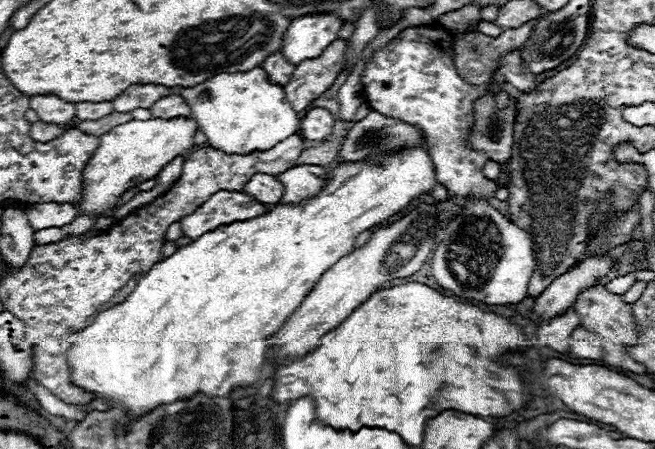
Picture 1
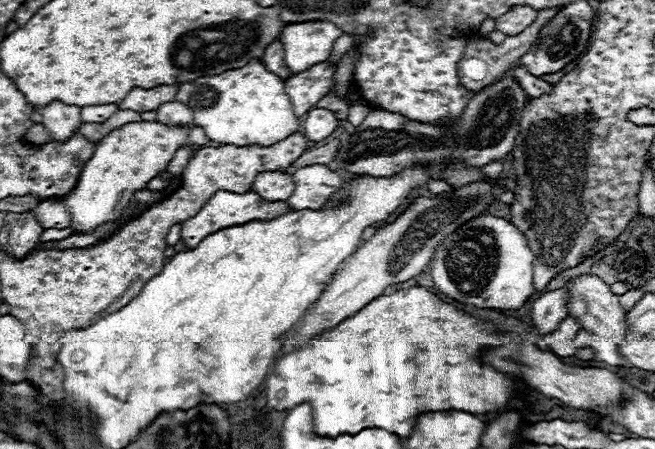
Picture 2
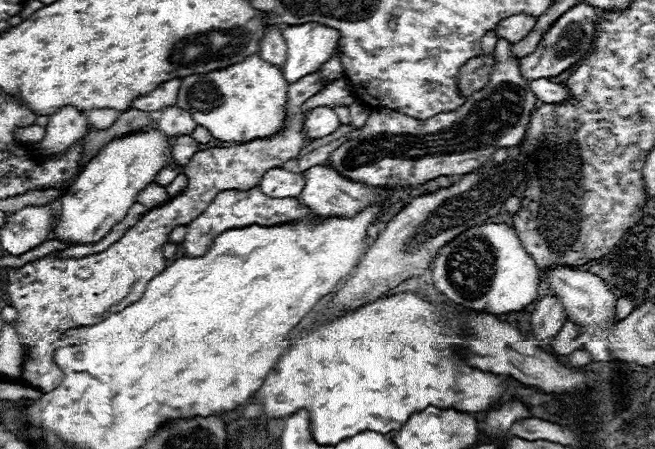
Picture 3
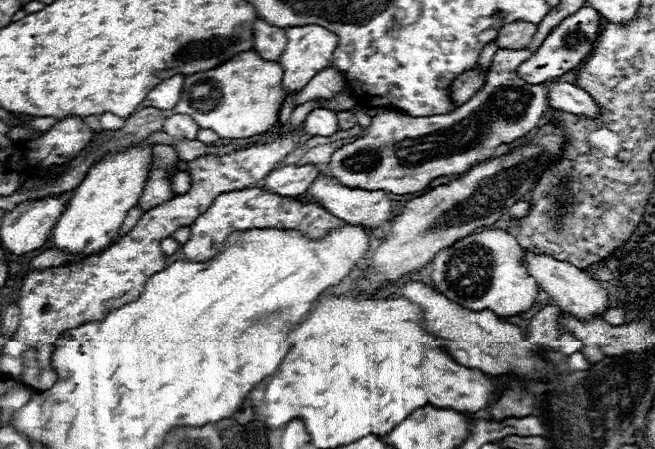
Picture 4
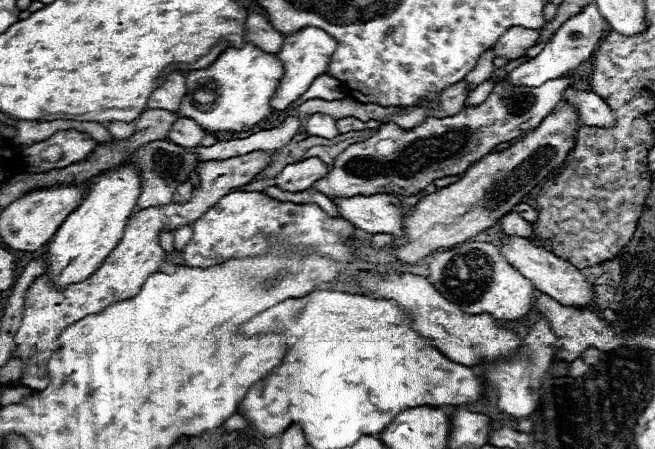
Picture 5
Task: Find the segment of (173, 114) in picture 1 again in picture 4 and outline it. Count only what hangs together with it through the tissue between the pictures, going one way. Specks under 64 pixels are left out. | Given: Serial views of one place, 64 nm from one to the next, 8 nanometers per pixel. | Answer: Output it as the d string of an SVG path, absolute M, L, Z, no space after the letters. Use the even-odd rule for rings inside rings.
M174 114L166 118L164 124L164 132L168 136L172 136L176 142L184 142L184 140L196 140L200 126L186 114Z

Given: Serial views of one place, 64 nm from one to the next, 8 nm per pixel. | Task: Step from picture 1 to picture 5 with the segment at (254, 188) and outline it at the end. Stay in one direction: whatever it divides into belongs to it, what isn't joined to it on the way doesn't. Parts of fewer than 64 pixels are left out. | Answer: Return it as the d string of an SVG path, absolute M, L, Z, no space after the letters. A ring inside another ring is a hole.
M308 158L286 166L276 176L276 186L282 188L284 192L302 192L318 178L328 176L328 172L330 172L330 166L326 162L322 162L320 158Z

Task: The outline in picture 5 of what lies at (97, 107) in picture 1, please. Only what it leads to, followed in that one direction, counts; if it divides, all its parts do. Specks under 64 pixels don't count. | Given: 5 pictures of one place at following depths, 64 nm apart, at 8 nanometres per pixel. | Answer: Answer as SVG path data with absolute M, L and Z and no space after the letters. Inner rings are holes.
M110 124L108 130L110 130L110 134L112 134L114 138L128 140L128 138L132 138L132 134L134 134L134 124Z

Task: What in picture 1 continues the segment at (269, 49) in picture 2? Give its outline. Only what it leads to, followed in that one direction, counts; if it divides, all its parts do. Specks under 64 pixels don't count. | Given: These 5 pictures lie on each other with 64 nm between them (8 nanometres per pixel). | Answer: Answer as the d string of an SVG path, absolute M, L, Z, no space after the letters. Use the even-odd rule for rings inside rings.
M280 50L274 52L274 54L270 54L260 66L266 70L266 74L270 76L270 80L274 84L280 84L280 86L286 86L286 82L290 82L290 76L294 74L294 66L290 66L290 62L284 60L284 56L282 56Z

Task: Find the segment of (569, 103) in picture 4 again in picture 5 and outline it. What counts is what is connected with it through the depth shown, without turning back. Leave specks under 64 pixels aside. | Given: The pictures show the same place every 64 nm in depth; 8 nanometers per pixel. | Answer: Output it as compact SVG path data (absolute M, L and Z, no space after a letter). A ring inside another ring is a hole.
M566 90L564 102L574 104L578 110L578 116L586 126L598 126L598 128L612 128L616 124L614 112L610 106L598 96L598 94L586 94L586 92L576 92L576 90Z

